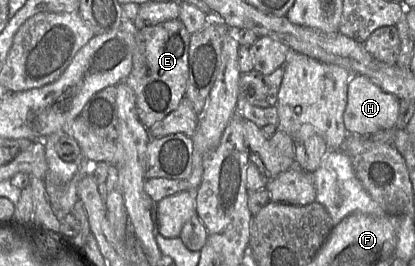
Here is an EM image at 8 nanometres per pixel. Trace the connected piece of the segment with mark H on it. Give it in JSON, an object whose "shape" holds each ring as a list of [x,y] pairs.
{"shape":[[[351,75],[343,121],[349,134],[371,136],[395,128],[399,99],[363,75]]]}

